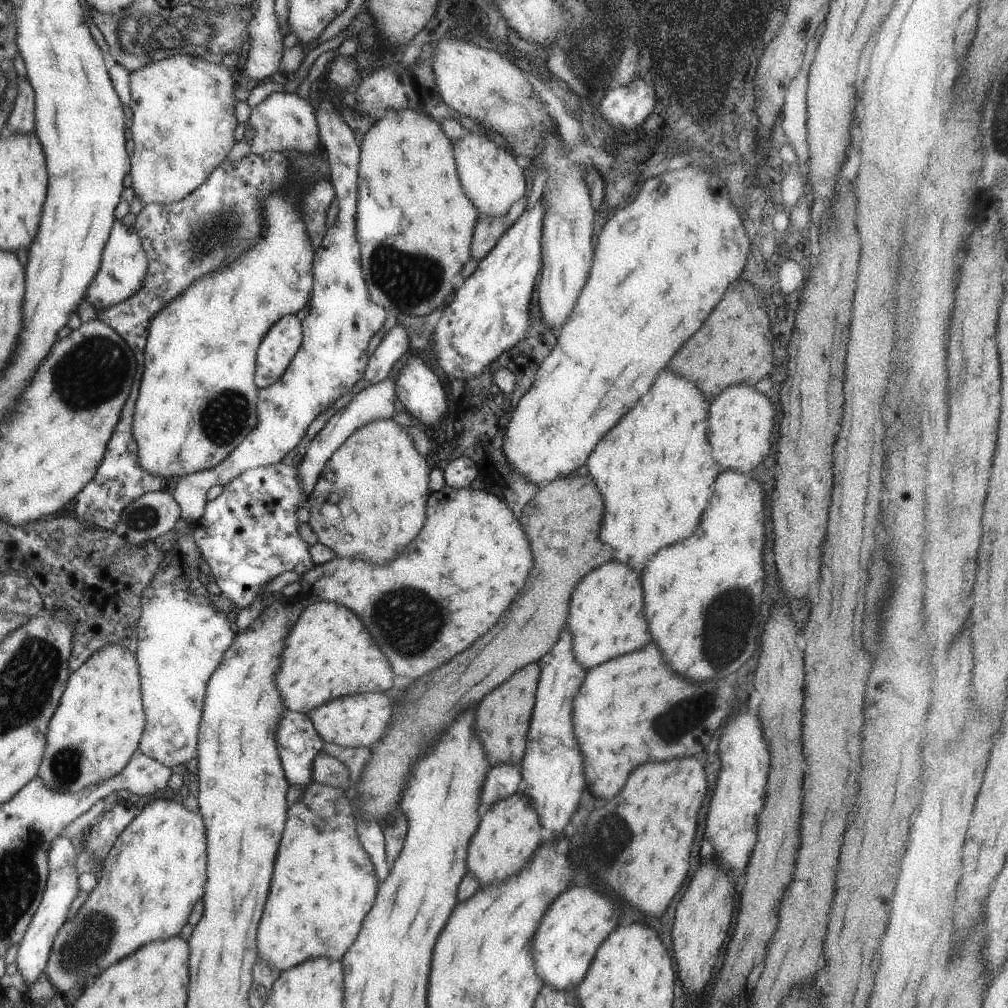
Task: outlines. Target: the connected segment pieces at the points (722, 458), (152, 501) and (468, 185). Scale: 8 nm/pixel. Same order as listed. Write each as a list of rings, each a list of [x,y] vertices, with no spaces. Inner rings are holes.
[[[747,384],[727,386],[709,406],[709,434],[707,440],[713,456],[723,466],[751,470],[767,454],[773,438],[773,404]]]
[[[165,488],[142,494],[121,511],[113,532],[132,545],[156,538],[173,528],[180,508]]]
[[[467,132],[464,137],[455,140],[455,144],[452,142],[452,150],[461,189],[470,203],[477,208],[479,215],[492,218],[504,216],[514,202],[523,198],[525,192],[523,172],[510,151],[473,132]]]

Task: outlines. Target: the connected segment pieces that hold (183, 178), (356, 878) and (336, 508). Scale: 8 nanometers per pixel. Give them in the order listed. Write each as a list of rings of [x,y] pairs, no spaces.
[[[171,55],[129,73],[133,148],[128,174],[134,197],[143,204],[181,200],[205,182],[234,145],[235,80],[222,63]]]
[[[311,781],[301,796],[287,808],[285,828],[273,862],[273,876],[267,892],[261,922],[257,926],[257,950],[269,966],[283,972],[293,965],[317,957],[339,961],[357,936],[357,928],[371,908],[375,896],[375,874],[369,856],[355,834],[355,820],[345,798],[346,790]]]
[[[392,416],[390,418],[385,418],[385,420],[371,420],[371,422],[363,424],[363,426],[359,426],[357,430],[353,430],[353,432],[343,440],[341,446],[333,452],[329,457],[329,460],[325,462],[320,477],[317,479],[317,482],[315,482],[312,491],[305,500],[304,506],[310,514],[308,523],[316,535],[317,543],[327,547],[333,552],[335,557],[365,561],[366,563],[374,565],[384,565],[390,560],[393,560],[403,549],[405,549],[407,544],[417,536],[417,533],[421,530],[421,526],[423,526],[423,520],[425,520],[425,500],[427,500],[427,496],[429,496],[430,493],[430,490],[427,490],[427,486],[429,486],[427,474],[429,474],[430,471],[429,468],[427,468],[425,457],[422,457],[417,453],[417,450],[413,447],[412,438],[408,436],[405,428],[402,428],[400,423],[401,416]]]

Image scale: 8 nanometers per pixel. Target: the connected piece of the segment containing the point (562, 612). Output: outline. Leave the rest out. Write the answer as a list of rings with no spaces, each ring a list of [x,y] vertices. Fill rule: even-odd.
[[[589,476],[561,477],[543,484],[525,504],[522,514],[519,524],[525,536],[531,538],[529,542],[533,552],[533,568],[523,590],[517,594],[509,610],[505,610],[505,616],[501,616],[487,634],[477,638],[467,650],[453,656],[447,664],[419,676],[407,688],[407,702],[393,714],[391,724],[387,726],[379,746],[375,746],[373,756],[367,760],[355,786],[359,792],[357,808],[365,818],[379,820],[397,806],[397,796],[405,786],[405,772],[409,772],[409,764],[413,764],[417,748],[421,748],[437,728],[445,728],[461,708],[481,700],[485,692],[507,680],[517,668],[529,662],[535,663],[557,642],[575,584],[595,566],[611,560],[611,548],[597,540],[603,502],[599,502],[597,486]]]

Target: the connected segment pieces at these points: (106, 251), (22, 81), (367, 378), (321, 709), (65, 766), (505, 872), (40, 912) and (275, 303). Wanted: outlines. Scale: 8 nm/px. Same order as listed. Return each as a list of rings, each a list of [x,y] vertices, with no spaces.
[[[114,219],[102,250],[99,270],[90,280],[85,300],[94,306],[96,312],[125,300],[141,288],[147,265],[146,254],[137,233],[132,227],[122,224],[119,219]]]
[[[23,75],[23,78],[18,78],[13,116],[9,116],[9,124],[5,124],[5,128],[7,128],[7,133],[33,133],[34,120],[34,92],[29,81]]]
[[[396,323],[368,358],[361,382],[368,382],[369,386],[373,386],[394,373],[399,361],[409,353],[407,336]]]
[[[355,693],[325,701],[306,712],[305,716],[324,743],[340,747],[371,746],[381,738],[383,728],[391,720],[391,700],[385,693]]]
[[[107,644],[98,648],[79,668],[69,673],[62,694],[55,714],[48,722],[44,754],[37,775],[47,788],[57,792],[75,792],[117,774],[138,748],[145,720],[136,656],[123,645]]]
[[[519,789],[505,800],[491,804],[489,810],[481,816],[479,826],[471,836],[471,842],[467,848],[467,870],[473,872],[479,884],[483,886],[495,884],[497,880],[505,880],[530,859],[544,835],[530,798]]]
[[[59,834],[50,842],[46,856],[46,885],[44,895],[40,900],[40,907],[32,916],[31,922],[25,931],[24,938],[18,943],[15,956],[16,972],[21,975],[24,984],[29,988],[36,982],[44,972],[44,968],[49,956],[49,949],[53,942],[58,928],[65,922],[66,914],[77,894],[77,872],[75,872],[75,858],[80,852],[75,841],[69,840],[63,834]]]
[[[293,151],[293,158],[291,158],[291,164],[293,164],[293,172],[295,172],[295,184],[293,184],[293,188],[287,188],[285,192],[271,192],[269,196],[265,196],[265,200],[261,200],[261,210],[263,210],[263,226],[261,226],[261,240],[253,246],[253,248],[249,248],[247,252],[243,252],[237,260],[233,260],[229,266],[225,266],[225,268],[217,268],[217,270],[213,270],[213,272],[209,272],[209,274],[205,274],[205,276],[201,276],[201,278],[197,277],[196,279],[193,279],[185,288],[184,291],[181,291],[178,295],[175,295],[166,305],[163,305],[151,318],[149,321],[147,332],[146,332],[146,343],[143,347],[143,358],[144,362],[141,368],[141,373],[138,374],[139,376],[139,382],[137,384],[137,396],[136,401],[134,402],[134,411],[132,414],[132,435],[135,439],[136,446],[137,446],[137,462],[139,463],[139,466],[141,469],[145,470],[145,472],[148,472],[149,474],[154,474],[157,476],[160,476],[161,478],[164,478],[165,480],[173,478],[173,477],[180,477],[189,473],[194,473],[197,471],[202,471],[208,468],[211,468],[212,466],[215,466],[218,462],[221,462],[228,454],[233,450],[240,442],[255,428],[255,425],[257,424],[257,414],[256,414],[256,393],[258,392],[258,389],[255,387],[254,384],[254,372],[255,372],[255,358],[256,358],[256,351],[261,343],[261,340],[265,337],[265,334],[269,331],[269,328],[279,320],[279,318],[282,318],[286,315],[295,315],[299,310],[303,310],[304,308],[307,308],[307,304],[310,298],[311,288],[312,288],[312,263],[313,263],[313,250],[311,250],[311,244],[309,242],[309,238],[307,238],[307,234],[305,234],[305,226],[303,222],[301,222],[301,218],[299,218],[299,212],[297,212],[297,190],[299,190],[299,184],[301,182],[306,182],[306,187],[308,186],[308,181],[313,180],[315,176],[323,176],[327,177],[329,174],[329,166],[328,166],[328,160],[324,156],[319,156],[319,154],[303,154],[303,153],[297,153]]]

